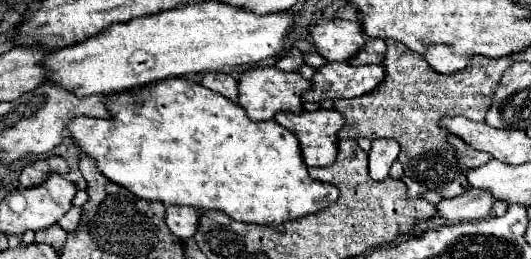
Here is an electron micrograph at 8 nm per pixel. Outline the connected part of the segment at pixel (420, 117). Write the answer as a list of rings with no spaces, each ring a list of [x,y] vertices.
[[[386,39],[386,55],[382,63],[386,71],[384,81],[362,97],[334,99],[334,109],[344,115],[344,127],[338,131],[338,139],[396,139],[400,143],[398,161],[404,165],[404,173],[426,189],[442,187],[454,179],[456,173],[464,171],[458,167],[454,147],[448,147],[446,131],[440,129],[438,121],[444,115],[464,115],[474,121],[484,121],[500,75],[510,63],[510,59],[476,57],[464,67],[464,71],[442,75],[404,43]]]

